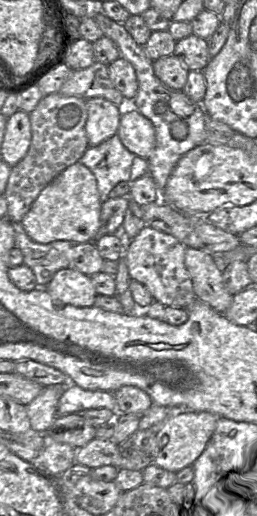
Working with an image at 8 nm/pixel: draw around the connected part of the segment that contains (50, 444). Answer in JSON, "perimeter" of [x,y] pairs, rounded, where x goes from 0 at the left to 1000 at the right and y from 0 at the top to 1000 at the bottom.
{"perimeter":[[[167,841],[144,897],[191,922],[230,924],[292,897],[292,878],[296,870],[268,860],[222,857],[187,841]]]}

